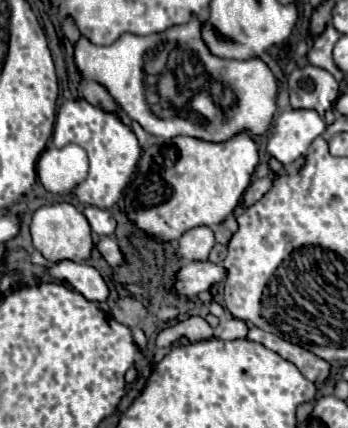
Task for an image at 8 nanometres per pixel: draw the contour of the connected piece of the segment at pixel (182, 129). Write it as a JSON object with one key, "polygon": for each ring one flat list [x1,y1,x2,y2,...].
{"polygon":[[193,18,193,22,187,22,183,26,171,26,161,34,123,34,117,42,113,42,113,46,93,46,87,38,81,36,75,46,75,64,81,70,83,78,103,84,131,120,137,120,149,134,161,138,189,134,193,138,209,142,225,142,225,138,231,138,233,134,237,134,237,130,265,134,269,132,269,126,277,112,277,80,267,64,259,58,245,62,213,58,213,54,209,54,207,46,201,42,199,18]]}

